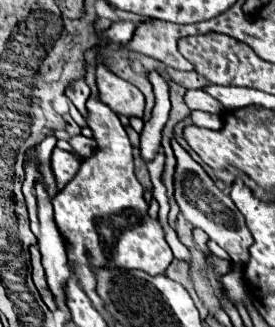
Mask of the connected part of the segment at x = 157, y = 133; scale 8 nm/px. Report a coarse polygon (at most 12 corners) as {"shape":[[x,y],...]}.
{"shape":[[157,72],[147,80],[155,92],[151,120],[141,132],[141,156],[151,160],[161,148],[169,116],[169,84]]}

